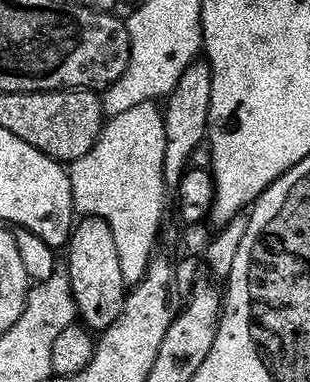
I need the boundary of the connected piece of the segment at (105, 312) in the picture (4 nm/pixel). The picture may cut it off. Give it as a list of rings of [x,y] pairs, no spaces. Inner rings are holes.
[[[82,218],[73,228],[69,237],[69,268],[73,297],[77,302],[80,322],[94,333],[103,333],[123,313],[127,288],[123,281],[123,271],[119,266],[119,249],[115,246],[115,235],[102,219]]]

